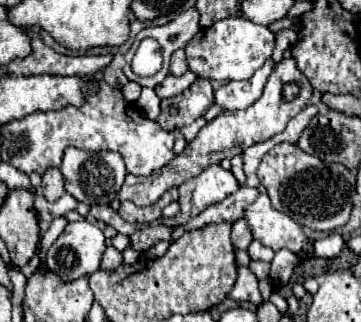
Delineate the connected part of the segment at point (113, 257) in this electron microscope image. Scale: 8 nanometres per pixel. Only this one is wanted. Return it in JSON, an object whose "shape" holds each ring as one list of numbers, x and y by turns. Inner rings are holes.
{"shape":[[109,246,103,254,103,260,101,260,101,268,105,270,115,270,119,264,123,262,123,254,119,250,115,250,113,246]]}

